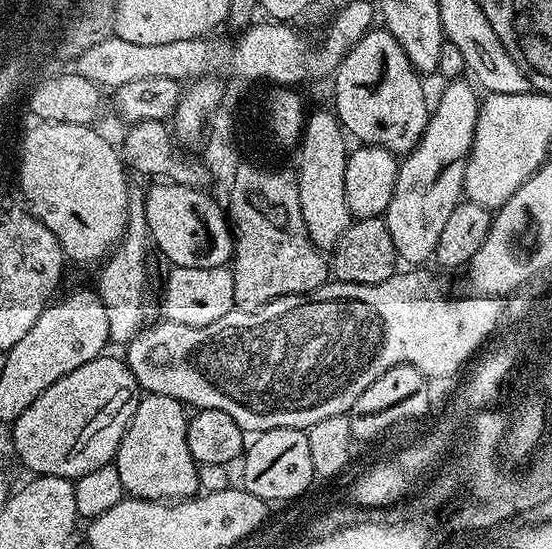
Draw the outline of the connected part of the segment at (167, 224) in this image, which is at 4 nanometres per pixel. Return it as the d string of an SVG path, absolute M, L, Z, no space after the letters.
M153 181L146 193L146 223L150 227L156 250L161 250L173 267L224 267L234 253L234 232L227 218L226 208L209 196L210 192L195 187L180 187L178 183Z

